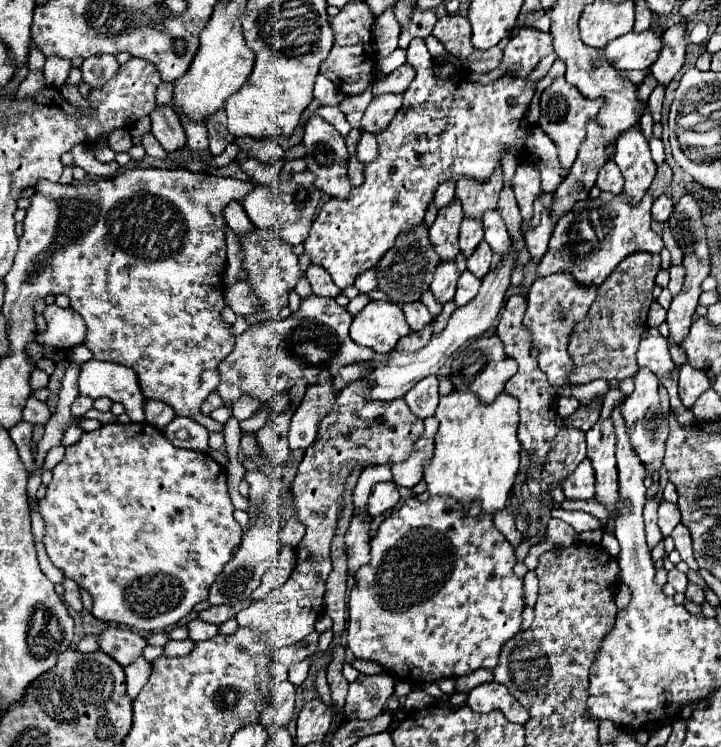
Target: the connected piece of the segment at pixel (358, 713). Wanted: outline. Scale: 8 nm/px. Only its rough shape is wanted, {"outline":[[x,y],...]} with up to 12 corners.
{"outline":[[359,675],[349,685],[347,719],[373,719],[393,695],[391,675]]}

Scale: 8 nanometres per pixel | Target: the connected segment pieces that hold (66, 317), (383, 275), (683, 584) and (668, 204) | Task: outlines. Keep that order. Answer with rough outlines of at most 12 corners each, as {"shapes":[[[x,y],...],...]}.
{"shapes":[[[45,307],[39,345],[69,351],[85,341],[85,321],[73,309]],[[427,225],[395,239],[375,265],[397,305],[421,301],[439,255]],[[679,569],[669,571],[669,583],[685,593],[687,575]],[[669,195],[653,203],[653,219],[667,221],[673,211]]]}

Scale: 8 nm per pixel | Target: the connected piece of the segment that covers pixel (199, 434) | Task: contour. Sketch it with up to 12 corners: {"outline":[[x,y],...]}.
{"outline":[[175,417],[163,433],[185,449],[209,451],[209,433],[187,417]]}

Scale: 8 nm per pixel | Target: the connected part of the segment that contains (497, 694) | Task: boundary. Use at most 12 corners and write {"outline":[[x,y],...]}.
{"outline":[[495,681],[475,687],[467,705],[477,713],[499,709],[511,723],[525,723],[527,709]]}

